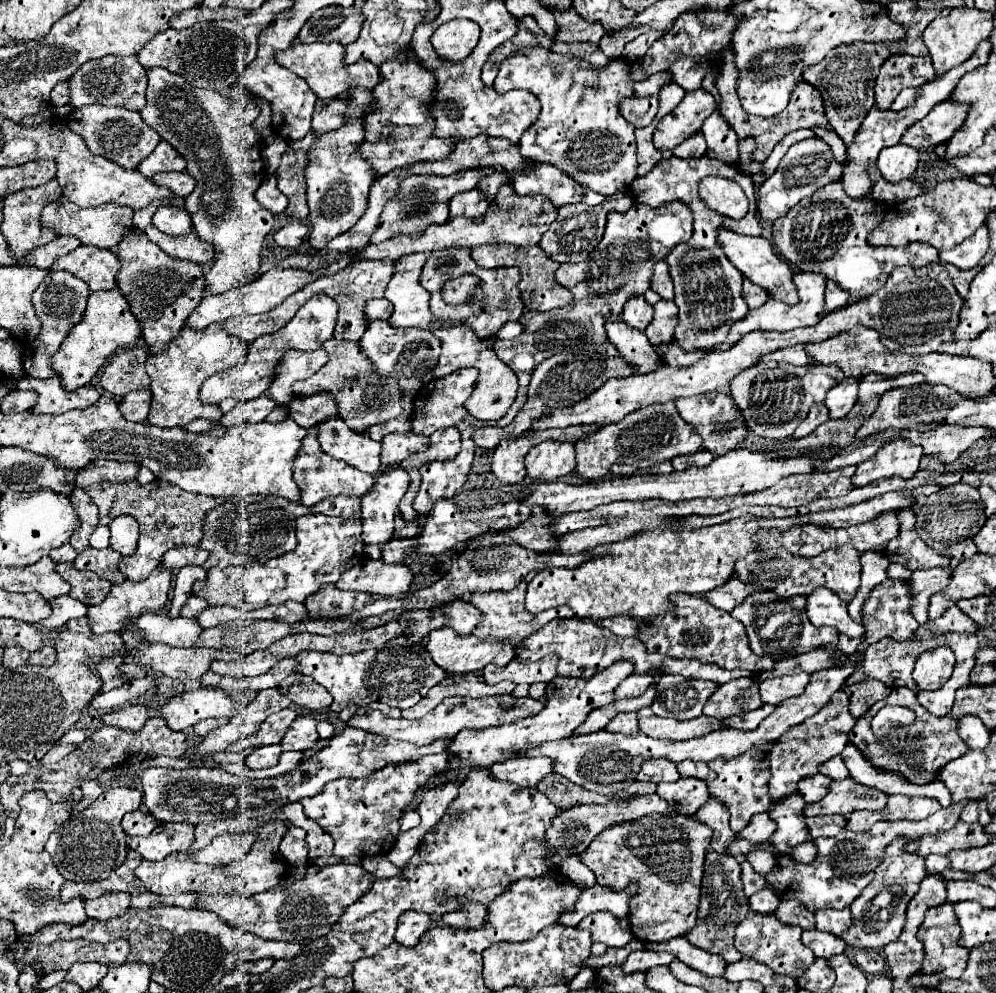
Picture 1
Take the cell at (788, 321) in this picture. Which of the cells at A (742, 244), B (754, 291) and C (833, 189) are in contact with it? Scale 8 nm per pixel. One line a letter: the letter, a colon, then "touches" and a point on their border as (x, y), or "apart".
A: touches (796, 291)
B: touches (761, 305)
C: touches (812, 272)

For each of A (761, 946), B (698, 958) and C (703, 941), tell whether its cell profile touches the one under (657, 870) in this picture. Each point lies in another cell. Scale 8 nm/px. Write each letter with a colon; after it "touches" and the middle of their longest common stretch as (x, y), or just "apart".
A: apart
B: touches (665, 941)
C: touches (699, 893)

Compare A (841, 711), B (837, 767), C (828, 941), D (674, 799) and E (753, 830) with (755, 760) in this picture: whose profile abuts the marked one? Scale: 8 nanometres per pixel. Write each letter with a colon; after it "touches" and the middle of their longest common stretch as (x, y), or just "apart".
A: touches (769, 779)
B: apart
C: apart
D: touches (708, 790)
E: touches (750, 820)

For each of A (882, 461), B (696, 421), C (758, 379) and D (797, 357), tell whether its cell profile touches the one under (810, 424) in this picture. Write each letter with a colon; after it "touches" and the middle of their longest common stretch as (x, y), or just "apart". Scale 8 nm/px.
A: apart
B: apart
C: touches (805, 415)
D: apart

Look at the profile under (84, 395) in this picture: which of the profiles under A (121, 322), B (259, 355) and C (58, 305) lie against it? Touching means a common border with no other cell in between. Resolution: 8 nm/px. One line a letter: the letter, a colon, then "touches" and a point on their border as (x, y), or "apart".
A: touches (66, 388)
B: apart
C: touches (39, 377)

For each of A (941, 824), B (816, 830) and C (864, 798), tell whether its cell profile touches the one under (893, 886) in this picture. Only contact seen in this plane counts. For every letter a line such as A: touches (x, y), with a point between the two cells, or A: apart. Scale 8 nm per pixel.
A: touches (878, 864)
B: apart
C: apart

